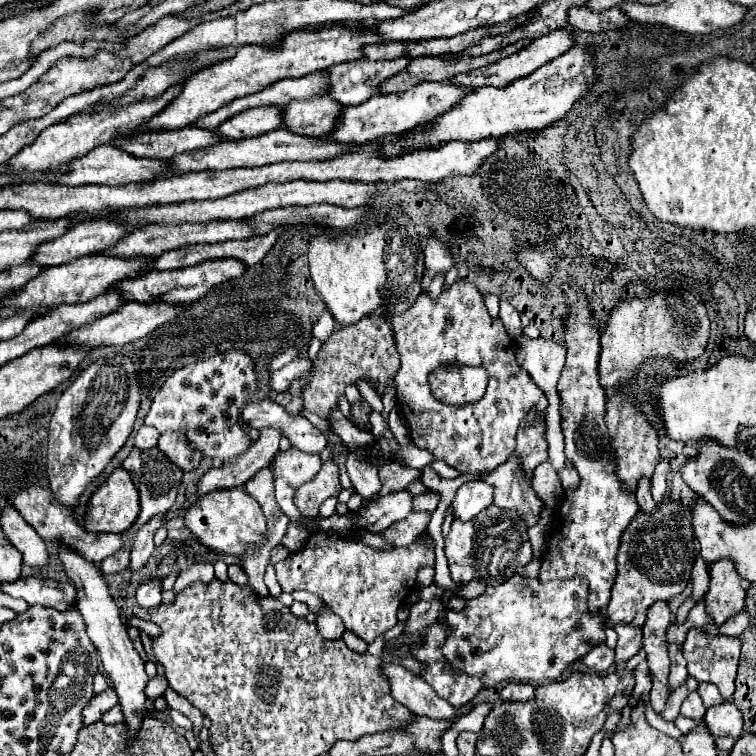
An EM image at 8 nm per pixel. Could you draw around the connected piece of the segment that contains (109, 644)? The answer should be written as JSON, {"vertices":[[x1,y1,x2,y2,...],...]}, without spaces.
{"vertices":[[60,542,58,548,60,554,60,562,64,572,68,574,68,578,72,580,72,584,76,586,76,606,86,622,86,632,90,636,90,640,94,642,94,646,98,648,100,656,102,656,102,664,106,670,106,676,110,678,110,682,114,684,114,690,120,698,120,706,124,710,124,722,128,726,128,734,132,738,138,736,138,730,142,726,142,718,146,712,146,696,144,696,144,688,148,682,148,676,144,672,144,662,140,660,138,652,134,650,128,634,126,634,126,626,120,620,120,612,118,606,114,604,110,590,106,586,106,580,102,576,102,572,98,570,96,564,84,560,72,546,66,546]]}

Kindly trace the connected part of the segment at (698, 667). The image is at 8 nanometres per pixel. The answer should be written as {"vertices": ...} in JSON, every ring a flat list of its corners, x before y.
{"vertices":[[690,630,684,642,684,658,688,662,688,674,696,678,698,682,712,682,718,686,720,694,726,700,732,700,734,694,734,678,736,678,736,668,738,668,738,658,740,658,740,640,730,638,730,636,708,636,702,634,700,630]]}

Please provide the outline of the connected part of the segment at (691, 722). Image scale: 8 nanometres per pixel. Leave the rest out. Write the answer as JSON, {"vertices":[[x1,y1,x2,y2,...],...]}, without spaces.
{"vertices":[[679,715,678,718,676,718,674,723,677,726,677,728,682,732,681,737,678,739,681,744,682,742,684,742,685,736,693,728,696,728,696,724,700,724,700,722,702,722,702,720,698,720,698,719,694,720,694,719,683,717,681,715]]}

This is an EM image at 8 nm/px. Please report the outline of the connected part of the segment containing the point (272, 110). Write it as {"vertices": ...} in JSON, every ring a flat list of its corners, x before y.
{"vertices":[[260,106,246,112,240,112,232,118,228,118,224,124,216,128,224,140,242,140,242,138,254,138,262,136,262,132,270,132,280,128,280,106]]}

